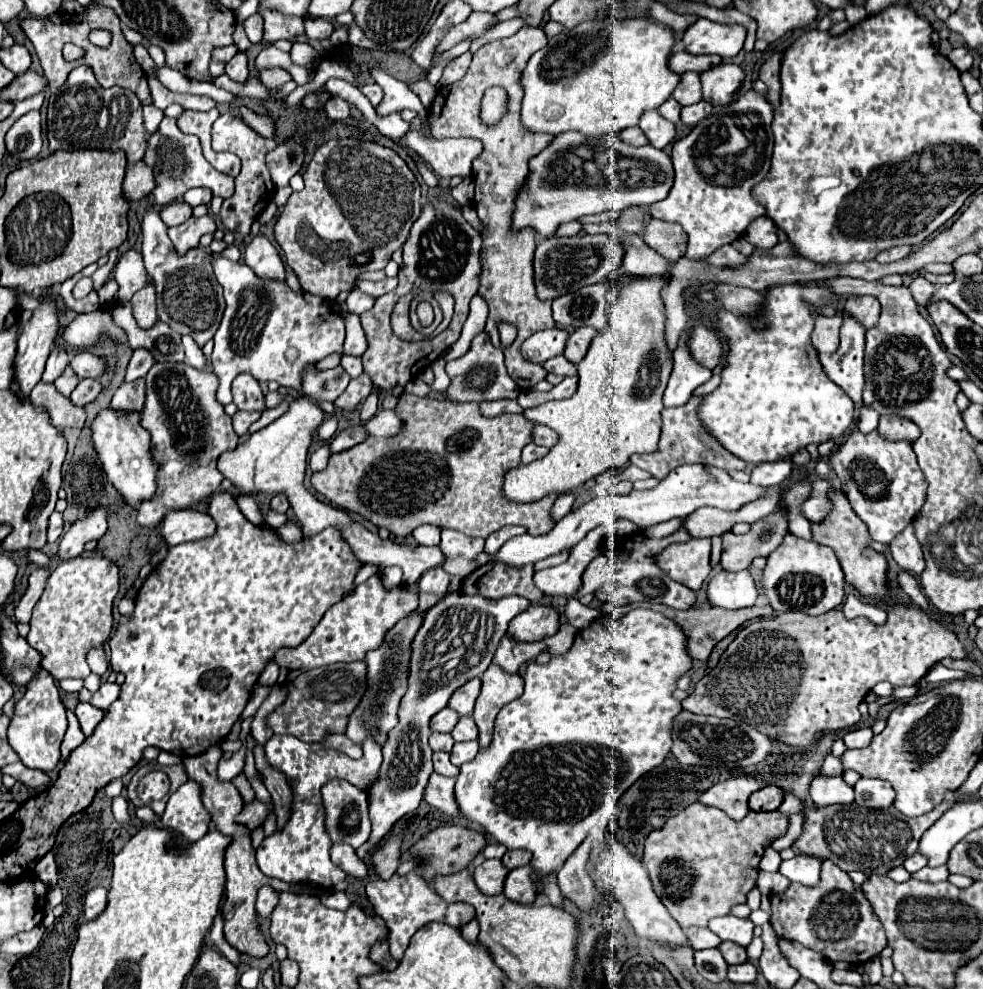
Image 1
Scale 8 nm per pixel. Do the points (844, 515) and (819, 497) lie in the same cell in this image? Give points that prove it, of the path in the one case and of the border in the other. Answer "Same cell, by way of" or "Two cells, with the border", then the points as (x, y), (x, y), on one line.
Two cells, with the border (812, 524), (824, 522), (826, 516), (833, 512), (834, 505), (830, 498), (830, 492), (833, 492), (836, 488)

